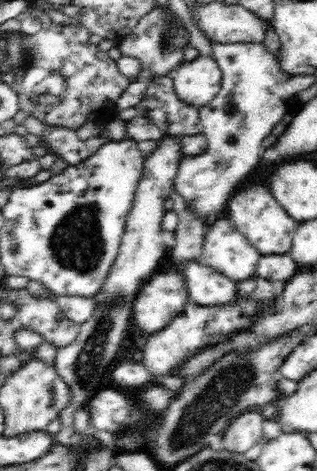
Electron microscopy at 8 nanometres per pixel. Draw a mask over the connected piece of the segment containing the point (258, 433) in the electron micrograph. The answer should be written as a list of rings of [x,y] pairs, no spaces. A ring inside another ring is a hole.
[[[249,410],[240,414],[236,420],[232,420],[232,424],[222,434],[224,451],[244,455],[253,446],[260,444],[265,419],[257,411],[250,412]]]

